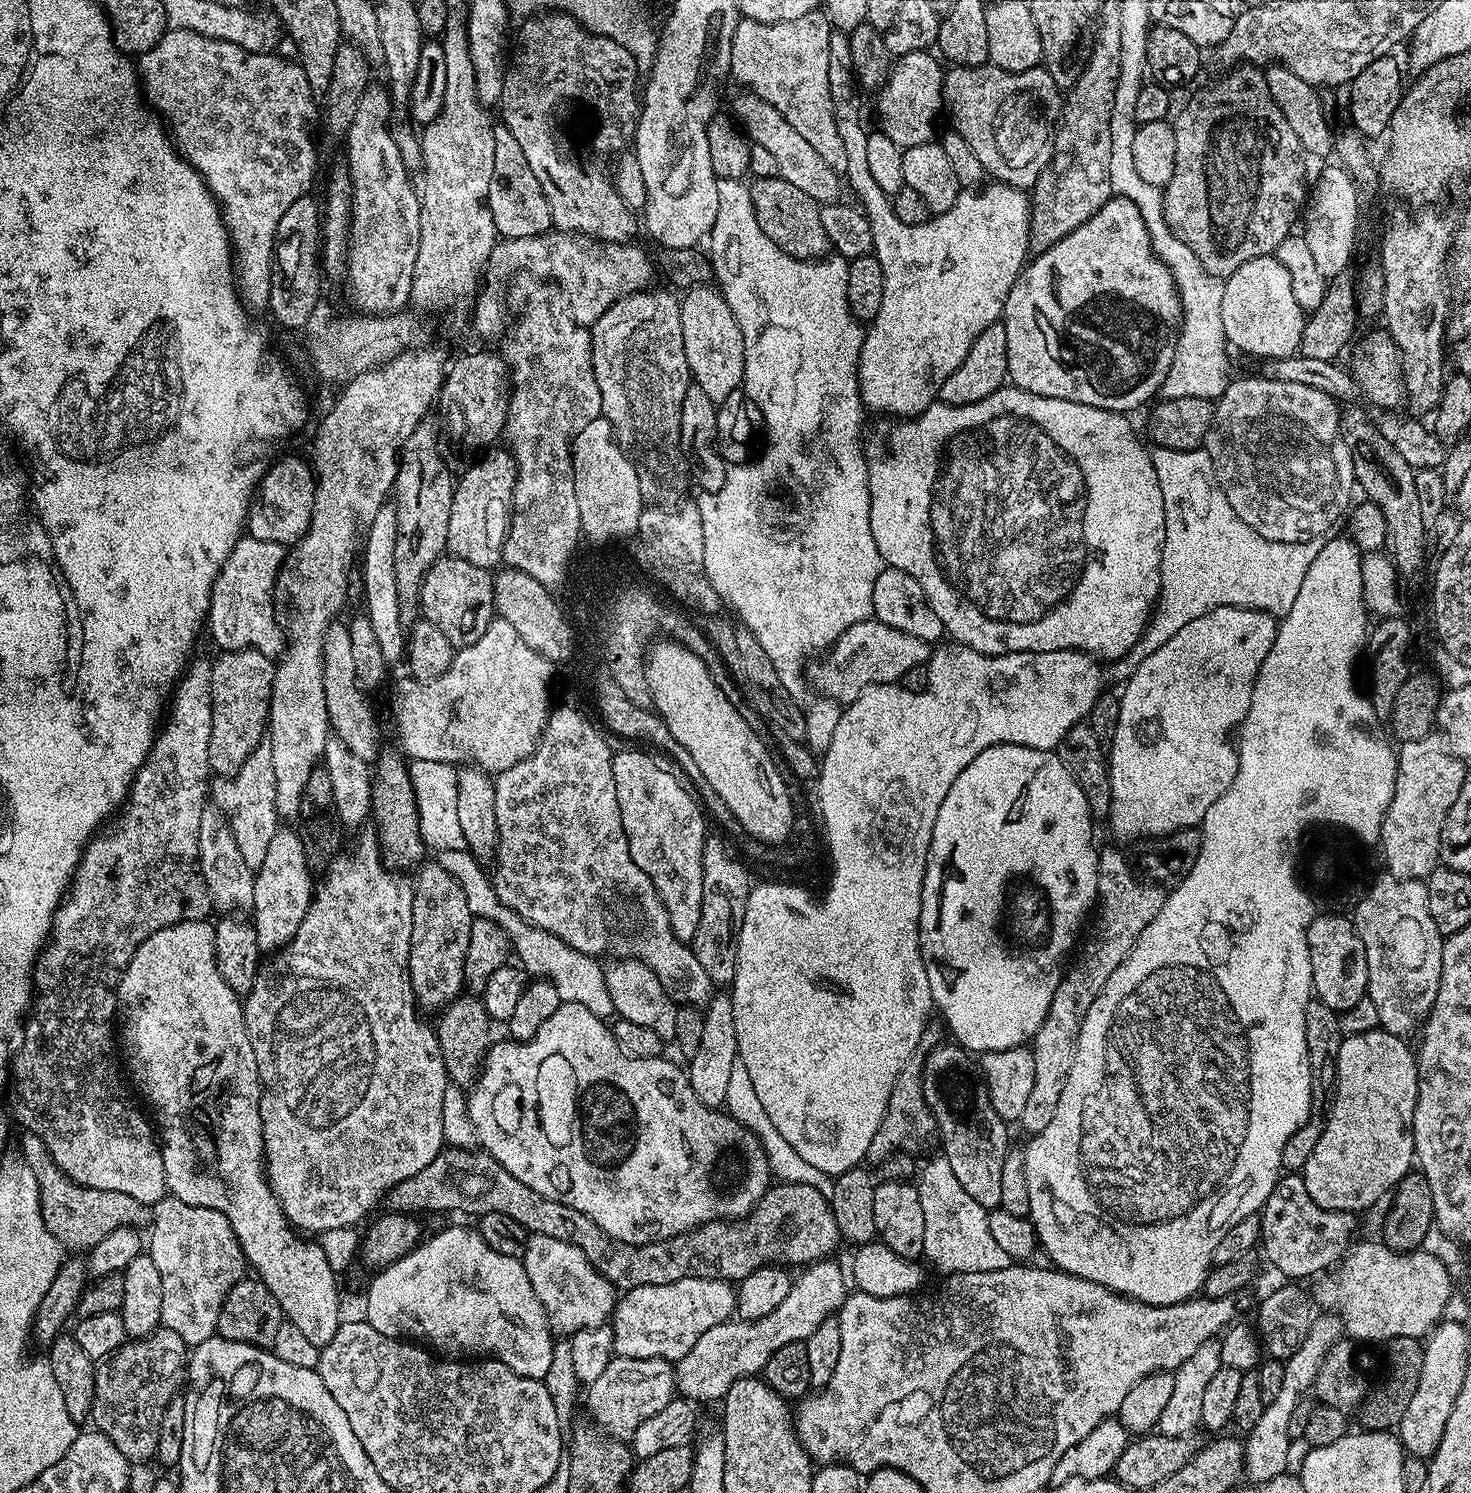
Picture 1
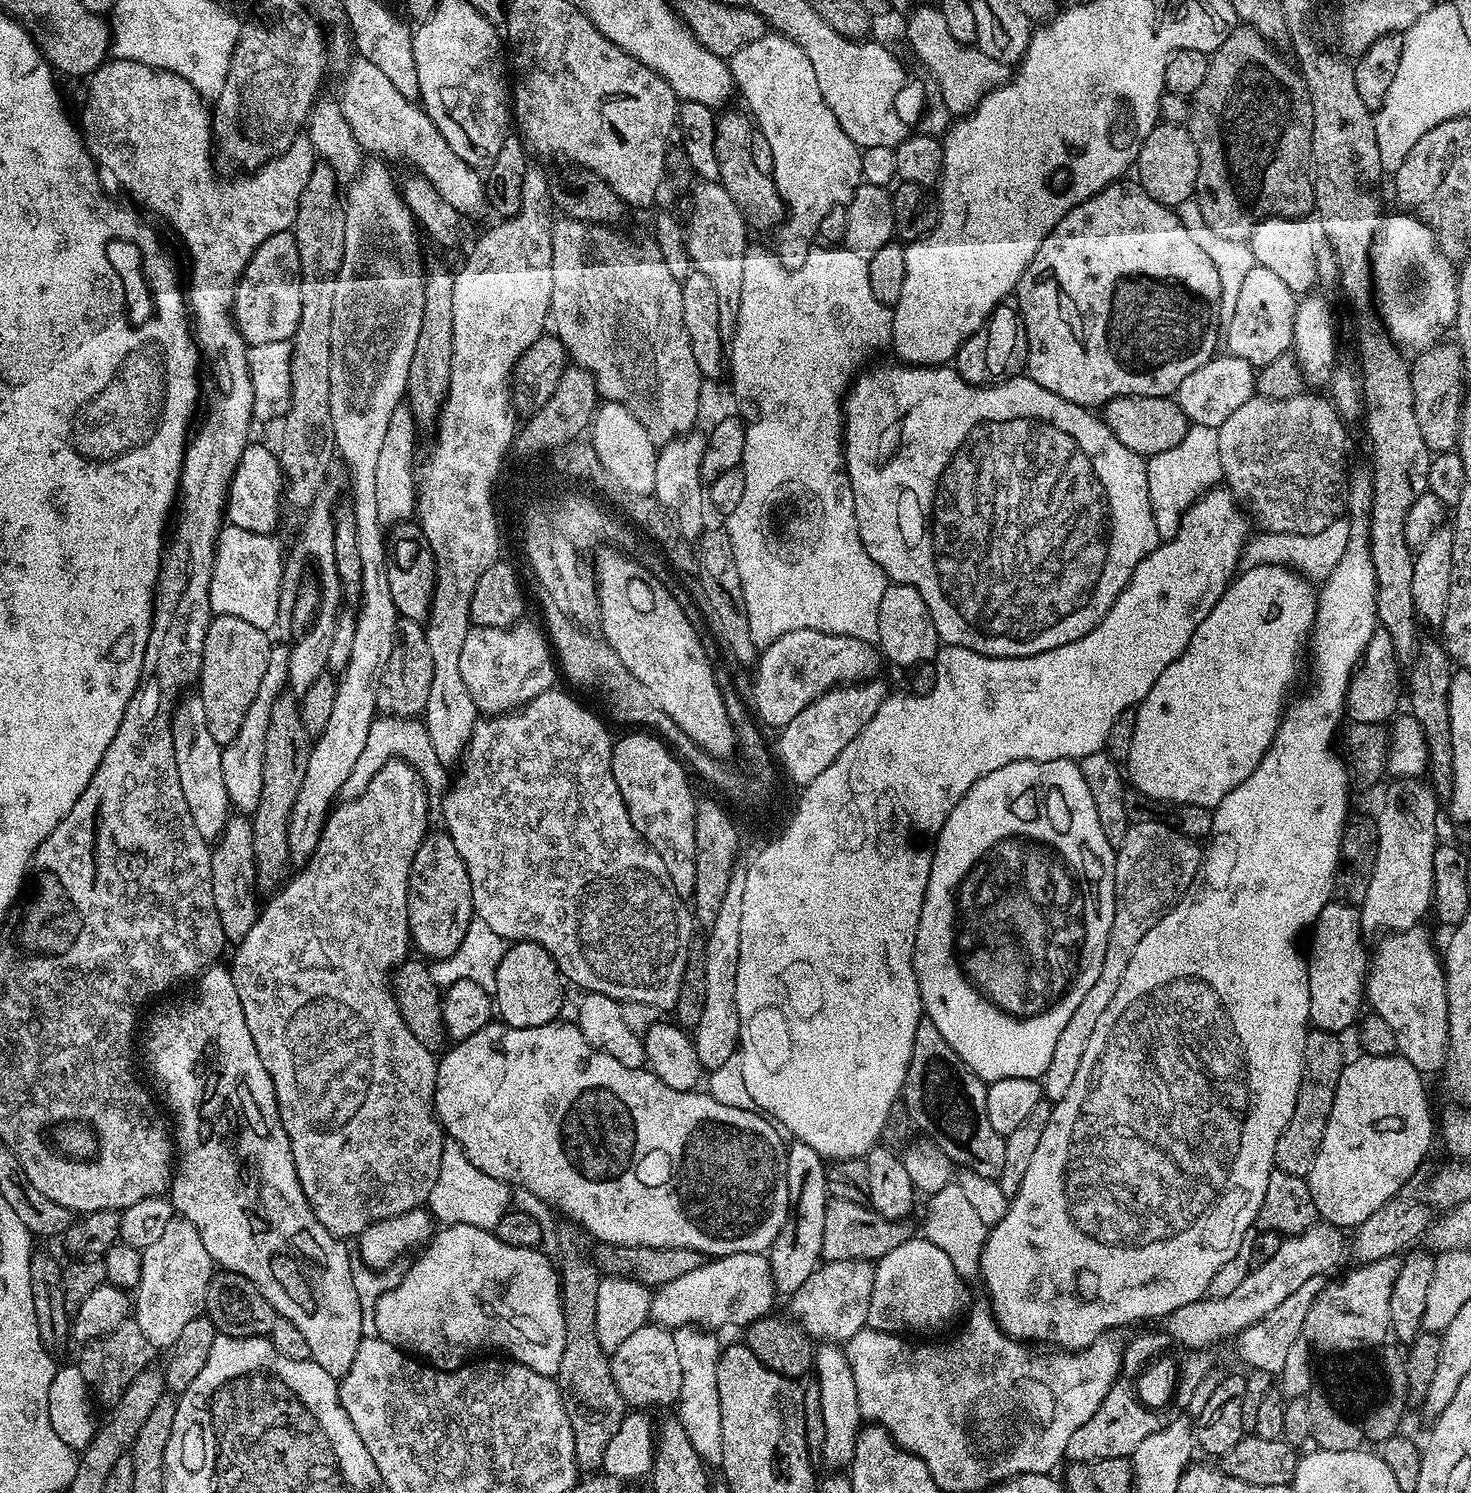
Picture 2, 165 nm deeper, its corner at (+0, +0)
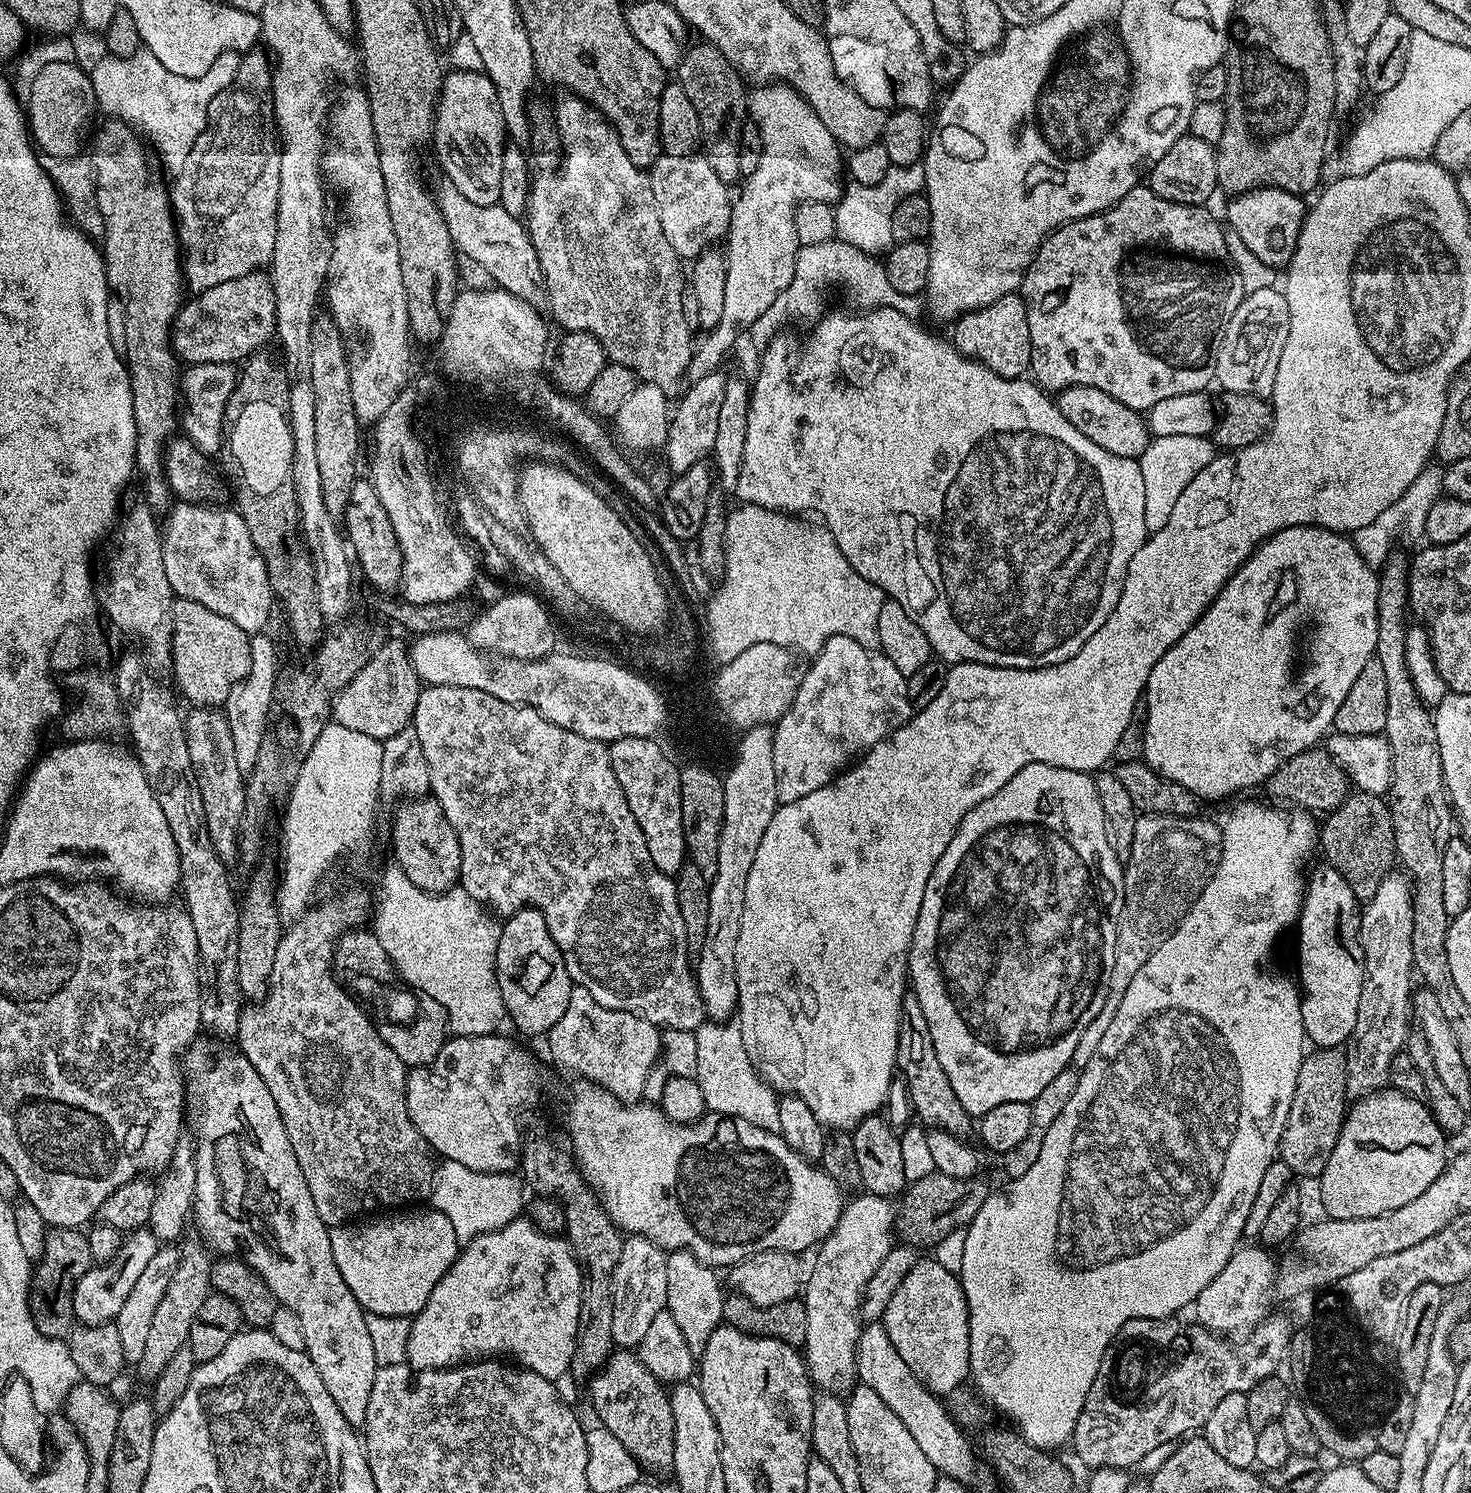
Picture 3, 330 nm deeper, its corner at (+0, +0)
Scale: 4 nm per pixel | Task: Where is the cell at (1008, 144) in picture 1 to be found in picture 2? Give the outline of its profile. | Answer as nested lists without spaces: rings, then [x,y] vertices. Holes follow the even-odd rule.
[[[921,3],[907,13],[908,25],[904,28],[904,36],[912,47],[912,52],[932,71],[935,87],[942,94],[942,102],[954,114],[967,114],[976,107],[987,92],[993,92],[997,86],[1008,83],[1010,79],[1009,65],[990,58],[980,48],[958,42],[950,30],[946,30],[946,22],[942,18],[939,7]]]

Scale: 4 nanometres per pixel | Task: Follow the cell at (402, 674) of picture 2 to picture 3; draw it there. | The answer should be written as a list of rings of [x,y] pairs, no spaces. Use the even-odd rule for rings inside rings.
[[[392,638],[385,639],[384,645],[372,655],[370,662],[366,662],[366,666],[358,670],[356,677],[332,699],[331,719],[349,730],[358,730],[359,733],[368,734],[381,742],[398,734],[398,730],[409,727],[414,710],[418,706],[422,682],[410,662],[408,650],[407,643],[403,644],[402,641],[392,640]]]

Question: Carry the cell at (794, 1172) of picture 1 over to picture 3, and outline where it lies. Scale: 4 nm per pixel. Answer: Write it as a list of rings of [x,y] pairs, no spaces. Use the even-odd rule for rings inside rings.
[[[707,1021],[701,1024],[695,1031],[698,1042],[698,1070],[695,1074],[695,1082],[702,1090],[704,1107],[709,1113],[722,1116],[737,1116],[739,1120],[752,1120],[753,1118],[771,1117],[774,1112],[773,1105],[764,1101],[760,1092],[755,1092],[756,1087],[761,1087],[760,1075],[750,1062],[750,1054],[746,1054],[746,1042],[742,1042],[742,1030],[734,1022]]]

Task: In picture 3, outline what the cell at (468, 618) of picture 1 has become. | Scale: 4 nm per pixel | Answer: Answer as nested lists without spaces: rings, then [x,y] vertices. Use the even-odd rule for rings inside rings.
[[[360,478],[353,484],[350,490],[350,502],[342,517],[342,532],[358,565],[359,575],[361,572],[378,591],[384,592],[380,594],[395,593],[400,586],[404,559],[396,544],[396,535],[392,532],[390,518],[376,494],[371,479]]]

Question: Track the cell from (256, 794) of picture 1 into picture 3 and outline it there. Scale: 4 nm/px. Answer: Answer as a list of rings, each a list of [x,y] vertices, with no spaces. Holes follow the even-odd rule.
[[[268,634],[253,635],[250,639],[250,670],[246,678],[230,690],[222,705],[222,711],[228,717],[230,739],[234,742],[234,759],[238,762],[238,770],[245,774],[252,772],[258,762],[258,750],[262,750],[262,738],[268,729],[277,683],[275,642]]]

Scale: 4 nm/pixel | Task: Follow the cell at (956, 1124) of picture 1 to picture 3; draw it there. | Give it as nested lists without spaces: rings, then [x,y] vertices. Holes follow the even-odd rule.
[[[914,994],[905,995],[900,1007],[896,1067],[899,1075],[904,1075],[904,1080],[908,1083],[906,1095],[910,1108],[913,1113],[920,1115],[921,1125],[943,1128],[944,1131],[961,1138],[971,1137],[971,1132],[973,1135],[973,1117],[968,1115],[962,1102],[958,1102],[958,1094],[954,1094],[954,1086],[950,1086],[950,1078],[946,1078],[946,1070],[942,1070],[938,1054],[934,1054],[934,1042],[928,1033],[926,1014],[922,1014],[922,1006],[918,1006],[918,998]]]

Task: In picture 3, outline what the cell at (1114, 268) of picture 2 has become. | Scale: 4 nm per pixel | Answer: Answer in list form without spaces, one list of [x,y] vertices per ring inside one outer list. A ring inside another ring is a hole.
[[[1137,186],[1112,208],[1096,212],[1093,216],[1083,216],[1080,220],[1070,220],[1056,229],[1036,251],[1032,264],[1024,273],[1022,285],[1026,318],[1030,326],[1030,372],[1035,383],[1052,394],[1058,394],[1070,386],[1094,386],[1110,394],[1110,398],[1118,398],[1122,406],[1141,414],[1147,413],[1166,398],[1205,391],[1209,387],[1207,384],[1211,385],[1216,375],[1216,348],[1220,345],[1222,325],[1231,318],[1246,295],[1242,278],[1228,253],[1225,229],[1220,228],[1219,222],[1207,212],[1208,210],[1207,207],[1194,204],[1175,204],[1166,198],[1155,196],[1147,186]]]

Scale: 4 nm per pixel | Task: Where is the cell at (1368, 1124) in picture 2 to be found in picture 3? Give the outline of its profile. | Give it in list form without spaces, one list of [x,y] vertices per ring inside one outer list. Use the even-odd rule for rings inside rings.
[[[1385,1086],[1369,1096],[1363,1096],[1347,1109],[1344,1125],[1338,1134],[1334,1154],[1326,1162],[1324,1173],[1318,1177],[1320,1200],[1333,1220],[1357,1220],[1385,1216],[1406,1202],[1414,1202],[1444,1172],[1444,1165],[1450,1159],[1446,1133],[1434,1122],[1432,1112],[1424,1100],[1415,1100],[1402,1094],[1396,1088]]]

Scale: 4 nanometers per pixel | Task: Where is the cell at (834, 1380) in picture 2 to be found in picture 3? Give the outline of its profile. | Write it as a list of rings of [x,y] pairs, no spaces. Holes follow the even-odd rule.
[[[860,1194],[857,1200],[849,1199],[840,1212],[834,1230],[815,1249],[816,1265],[809,1276],[807,1273],[802,1288],[802,1299],[806,1306],[806,1342],[802,1346],[802,1355],[804,1363],[808,1365],[808,1379],[819,1391],[847,1394],[857,1383],[856,1347],[862,1327],[861,1301],[867,1284],[894,1245],[893,1232],[898,1212],[894,1204],[892,1208],[892,1204],[891,1199],[871,1194]]]

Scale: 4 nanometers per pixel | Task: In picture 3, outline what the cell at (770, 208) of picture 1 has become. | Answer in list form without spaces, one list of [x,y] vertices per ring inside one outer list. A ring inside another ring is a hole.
[[[707,42],[699,43],[681,55],[680,66],[675,69],[674,76],[682,90],[686,90],[694,111],[698,113],[703,155],[707,157],[718,178],[727,186],[732,186],[735,180],[741,179],[738,170],[740,126],[749,119],[750,92],[747,87],[744,89],[745,77],[737,72],[736,67],[719,50]]]

